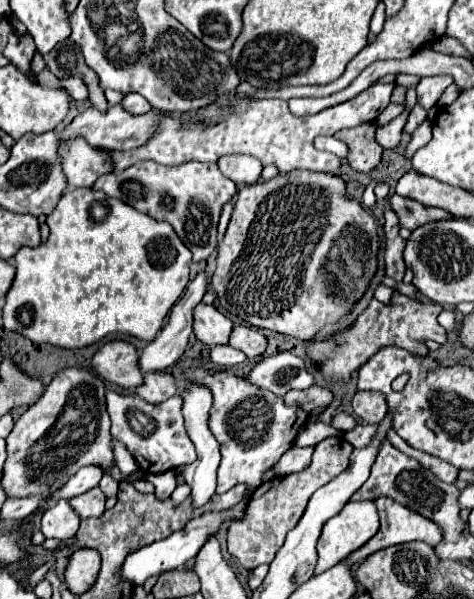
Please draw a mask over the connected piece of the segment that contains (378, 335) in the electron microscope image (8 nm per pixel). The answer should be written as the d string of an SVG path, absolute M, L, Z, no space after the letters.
M394 292L390 306L372 302L352 328L324 342L308 342L308 356L320 364L320 370L326 378L336 380L350 380L352 372L358 370L368 360L368 356L374 356L376 350L386 346L396 346L426 356L428 354L428 348L424 346L426 338L436 340L438 344L446 342L446 330L436 320L440 312L442 312L440 304L424 304L418 300L410 300L400 292Z

